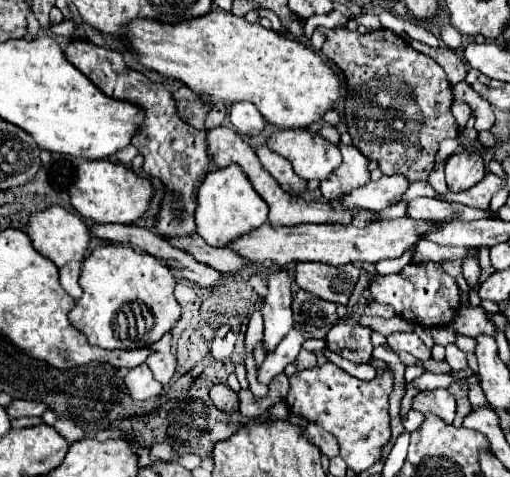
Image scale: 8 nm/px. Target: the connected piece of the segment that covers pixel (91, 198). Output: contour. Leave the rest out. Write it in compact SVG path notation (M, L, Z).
M86 160L78 166L76 180L70 186L70 204L86 218L96 224L132 224L138 220L150 202L152 186L146 178L134 174L124 164L116 164L110 160Z

